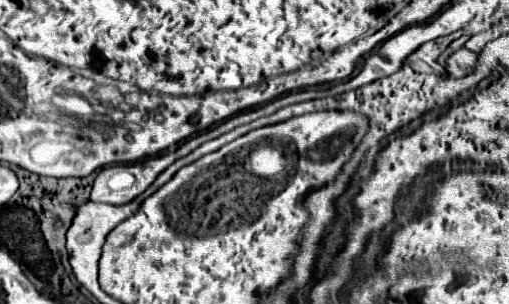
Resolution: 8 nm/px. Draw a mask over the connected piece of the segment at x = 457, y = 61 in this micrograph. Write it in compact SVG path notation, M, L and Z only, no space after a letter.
M467 48L457 50L449 60L447 60L447 70L453 78L461 78L467 76L469 72L473 72L477 66L477 54L467 52Z

